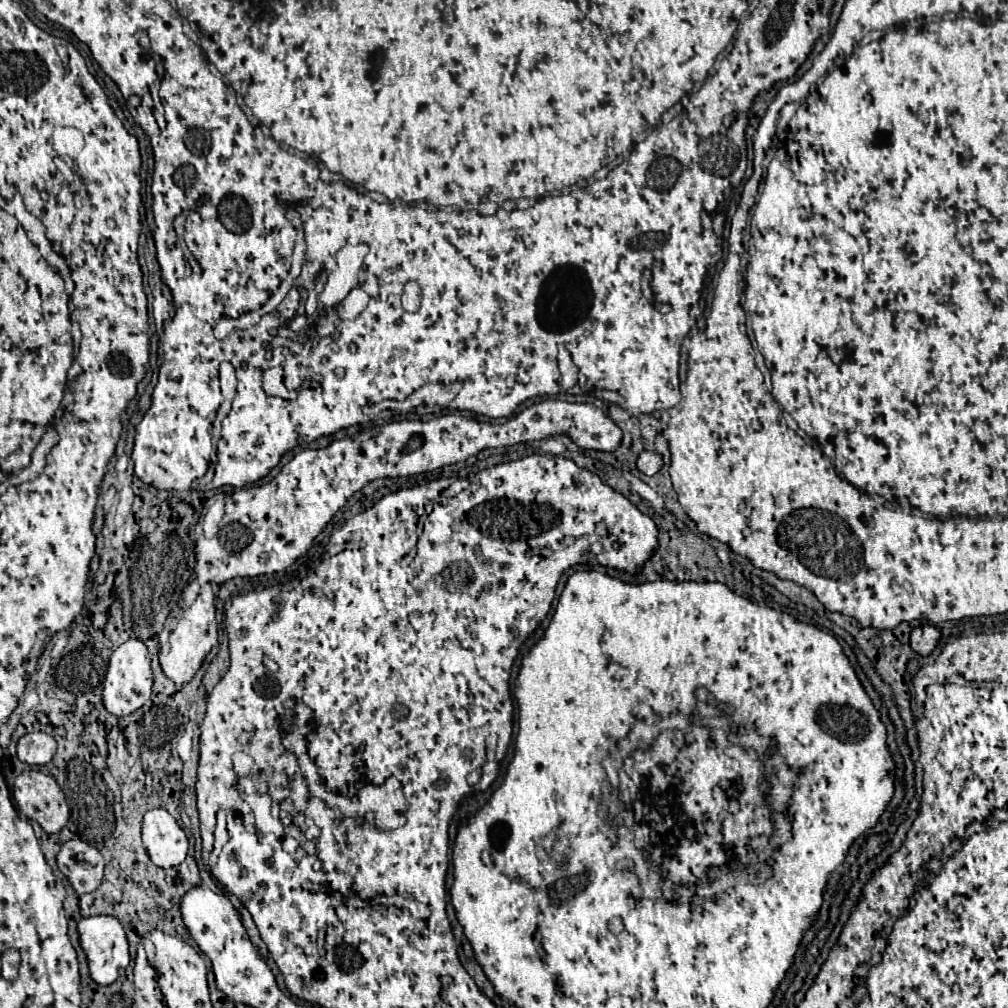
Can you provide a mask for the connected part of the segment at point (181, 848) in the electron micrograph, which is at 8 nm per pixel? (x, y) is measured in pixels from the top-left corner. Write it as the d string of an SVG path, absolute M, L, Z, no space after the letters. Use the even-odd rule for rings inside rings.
M150 809L142 823L142 845L156 867L176 867L186 859L188 839L166 809Z

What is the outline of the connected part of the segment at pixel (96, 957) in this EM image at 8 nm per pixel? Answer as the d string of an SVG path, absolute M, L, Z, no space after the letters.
M96 915L96 917L86 917L78 921L78 941L80 947L86 953L88 959L88 969L90 969L90 977L98 983L98 985L110 985L120 977L120 971L128 967L130 963L130 953L128 953L128 941L126 941L126 933L120 925L120 921L116 917L108 917L108 915Z

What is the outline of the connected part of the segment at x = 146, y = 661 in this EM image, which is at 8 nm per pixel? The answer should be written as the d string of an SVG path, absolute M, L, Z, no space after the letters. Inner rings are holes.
M128 639L126 643L118 645L110 657L106 679L104 679L104 693L102 701L106 709L118 717L130 715L132 711L140 709L152 693L152 669L150 669L150 655L142 639Z

